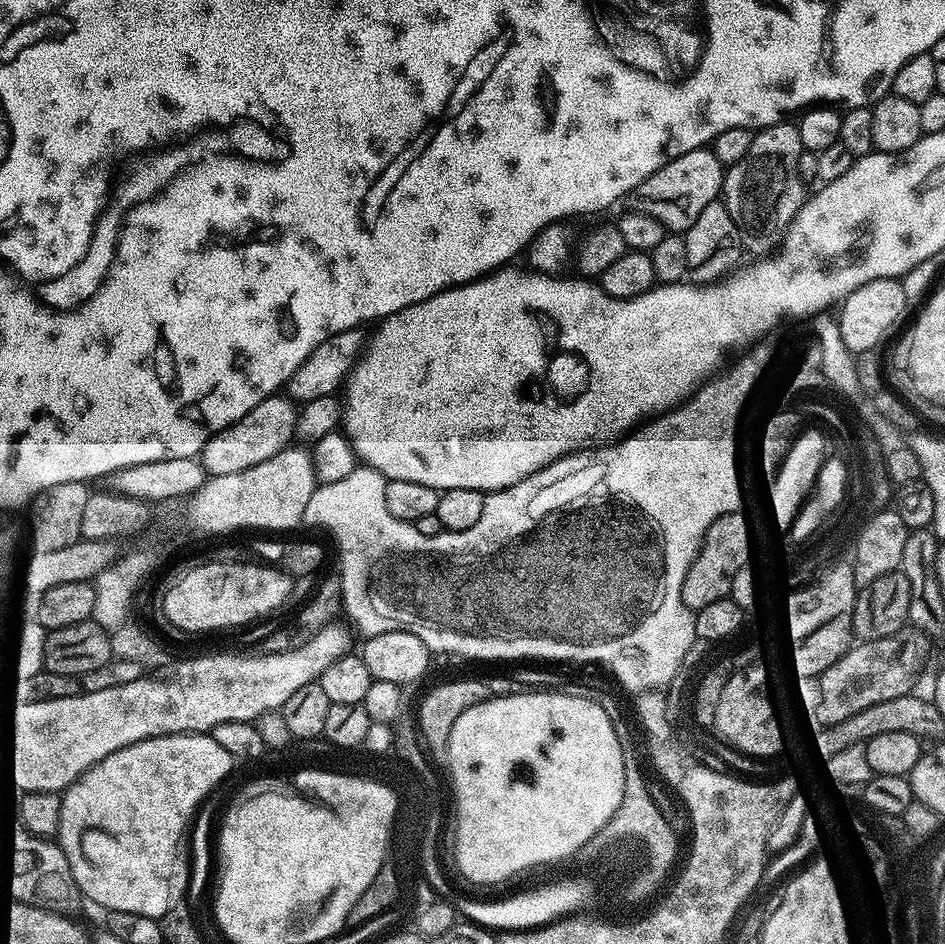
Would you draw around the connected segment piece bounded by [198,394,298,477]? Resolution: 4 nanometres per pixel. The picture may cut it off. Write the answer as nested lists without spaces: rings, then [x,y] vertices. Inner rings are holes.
[[[287,395],[267,396],[265,400],[258,402],[258,406],[254,406],[254,410],[250,410],[250,414],[246,414],[204,443],[198,459],[204,465],[205,473],[209,477],[238,474],[242,470],[250,470],[250,466],[258,466],[274,458],[274,454],[289,447],[293,441],[297,415],[297,405],[289,400]]]

